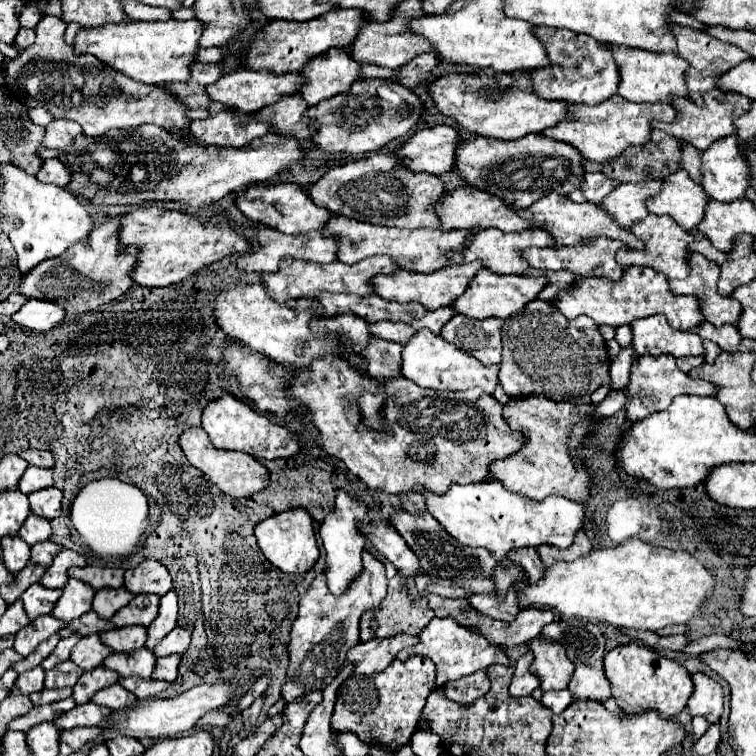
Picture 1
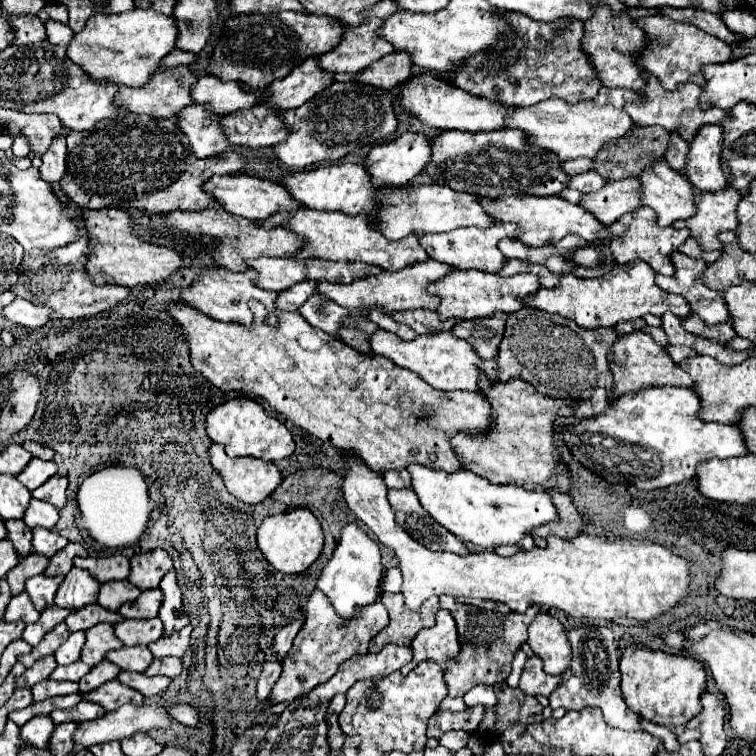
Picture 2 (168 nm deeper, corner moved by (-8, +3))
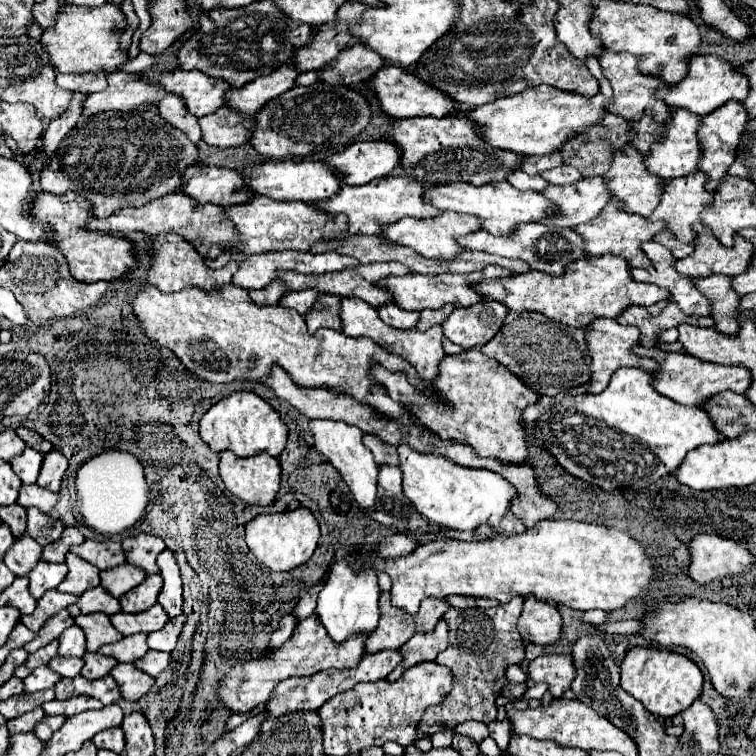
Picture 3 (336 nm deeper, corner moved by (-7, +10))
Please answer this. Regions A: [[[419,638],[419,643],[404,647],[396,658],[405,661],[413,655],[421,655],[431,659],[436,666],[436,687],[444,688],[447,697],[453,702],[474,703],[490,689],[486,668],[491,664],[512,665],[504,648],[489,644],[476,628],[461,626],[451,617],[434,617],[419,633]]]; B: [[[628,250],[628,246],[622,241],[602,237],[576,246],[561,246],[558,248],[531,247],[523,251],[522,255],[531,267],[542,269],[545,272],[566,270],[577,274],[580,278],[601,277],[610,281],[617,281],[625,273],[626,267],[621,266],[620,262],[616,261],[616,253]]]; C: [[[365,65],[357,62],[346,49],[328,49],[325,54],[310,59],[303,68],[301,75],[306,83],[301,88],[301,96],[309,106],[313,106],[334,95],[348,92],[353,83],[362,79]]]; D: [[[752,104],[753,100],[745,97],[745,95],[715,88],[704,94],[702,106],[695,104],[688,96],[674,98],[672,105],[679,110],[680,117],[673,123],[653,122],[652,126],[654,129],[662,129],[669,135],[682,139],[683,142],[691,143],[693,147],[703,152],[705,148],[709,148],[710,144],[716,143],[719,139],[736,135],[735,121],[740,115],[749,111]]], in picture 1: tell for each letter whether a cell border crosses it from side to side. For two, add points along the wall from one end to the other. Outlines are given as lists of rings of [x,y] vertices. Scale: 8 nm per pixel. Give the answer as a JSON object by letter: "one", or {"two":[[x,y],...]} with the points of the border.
{"A":{"two":[[485,670],[480,669],[455,680],[450,680],[444,687]]},"B":"one","C":"one","D":"one"}

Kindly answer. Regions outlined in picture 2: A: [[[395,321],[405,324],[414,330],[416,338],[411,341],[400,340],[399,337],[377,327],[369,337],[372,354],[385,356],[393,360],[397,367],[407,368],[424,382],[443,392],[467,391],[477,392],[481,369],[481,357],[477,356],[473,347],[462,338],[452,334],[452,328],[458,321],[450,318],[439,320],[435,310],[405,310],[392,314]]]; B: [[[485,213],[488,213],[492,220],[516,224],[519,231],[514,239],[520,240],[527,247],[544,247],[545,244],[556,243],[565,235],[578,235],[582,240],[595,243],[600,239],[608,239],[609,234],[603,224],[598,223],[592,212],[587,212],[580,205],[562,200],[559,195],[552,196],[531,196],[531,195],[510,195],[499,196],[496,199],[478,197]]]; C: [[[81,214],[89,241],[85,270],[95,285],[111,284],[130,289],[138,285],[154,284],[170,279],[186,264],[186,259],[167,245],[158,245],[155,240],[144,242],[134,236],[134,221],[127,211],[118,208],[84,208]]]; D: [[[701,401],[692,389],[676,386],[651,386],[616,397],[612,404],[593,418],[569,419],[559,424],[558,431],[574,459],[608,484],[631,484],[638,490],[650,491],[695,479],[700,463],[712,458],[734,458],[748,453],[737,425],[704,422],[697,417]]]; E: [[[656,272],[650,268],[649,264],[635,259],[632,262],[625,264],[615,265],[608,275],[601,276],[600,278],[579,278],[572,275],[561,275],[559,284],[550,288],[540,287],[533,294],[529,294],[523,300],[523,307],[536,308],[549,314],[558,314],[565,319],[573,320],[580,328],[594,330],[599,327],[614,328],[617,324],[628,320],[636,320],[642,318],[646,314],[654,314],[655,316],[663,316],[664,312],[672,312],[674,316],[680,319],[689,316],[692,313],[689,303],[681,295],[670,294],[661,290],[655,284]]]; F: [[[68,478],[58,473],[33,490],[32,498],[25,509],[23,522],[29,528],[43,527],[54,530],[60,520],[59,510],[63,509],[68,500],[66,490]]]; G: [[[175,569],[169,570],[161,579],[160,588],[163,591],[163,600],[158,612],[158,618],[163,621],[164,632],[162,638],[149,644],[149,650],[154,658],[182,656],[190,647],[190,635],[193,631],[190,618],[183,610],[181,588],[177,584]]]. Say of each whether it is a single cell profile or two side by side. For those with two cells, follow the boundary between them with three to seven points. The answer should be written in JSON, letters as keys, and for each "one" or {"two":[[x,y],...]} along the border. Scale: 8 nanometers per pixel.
{"A":{"two":[[451,331],[429,332],[417,336]]},"B":"one","C":"one","D":"one","E":"one","F":{"two":[[32,497],[47,501],[58,510]]},"G":{"two":[[189,625],[184,625],[177,631],[162,637]]}}

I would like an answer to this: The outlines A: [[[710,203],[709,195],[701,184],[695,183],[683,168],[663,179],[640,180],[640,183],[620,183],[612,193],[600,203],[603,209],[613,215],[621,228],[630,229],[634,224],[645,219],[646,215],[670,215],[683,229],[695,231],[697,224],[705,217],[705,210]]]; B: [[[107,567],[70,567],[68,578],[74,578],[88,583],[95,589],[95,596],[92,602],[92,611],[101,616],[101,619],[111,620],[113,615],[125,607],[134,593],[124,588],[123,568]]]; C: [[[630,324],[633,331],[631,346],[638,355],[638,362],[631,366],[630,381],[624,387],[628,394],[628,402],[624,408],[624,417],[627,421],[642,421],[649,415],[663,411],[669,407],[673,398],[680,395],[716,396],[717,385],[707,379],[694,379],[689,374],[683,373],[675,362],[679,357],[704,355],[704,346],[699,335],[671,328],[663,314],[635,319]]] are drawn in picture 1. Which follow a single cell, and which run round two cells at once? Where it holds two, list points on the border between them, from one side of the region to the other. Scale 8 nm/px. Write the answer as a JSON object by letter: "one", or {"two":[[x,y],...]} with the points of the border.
{"A":{"two":[[663,179],[660,190],[646,202],[649,212]]},"B":{"two":[[123,588],[104,587],[95,591]]},"C":{"two":[[638,356],[643,353],[653,355],[668,353],[675,358]]}}

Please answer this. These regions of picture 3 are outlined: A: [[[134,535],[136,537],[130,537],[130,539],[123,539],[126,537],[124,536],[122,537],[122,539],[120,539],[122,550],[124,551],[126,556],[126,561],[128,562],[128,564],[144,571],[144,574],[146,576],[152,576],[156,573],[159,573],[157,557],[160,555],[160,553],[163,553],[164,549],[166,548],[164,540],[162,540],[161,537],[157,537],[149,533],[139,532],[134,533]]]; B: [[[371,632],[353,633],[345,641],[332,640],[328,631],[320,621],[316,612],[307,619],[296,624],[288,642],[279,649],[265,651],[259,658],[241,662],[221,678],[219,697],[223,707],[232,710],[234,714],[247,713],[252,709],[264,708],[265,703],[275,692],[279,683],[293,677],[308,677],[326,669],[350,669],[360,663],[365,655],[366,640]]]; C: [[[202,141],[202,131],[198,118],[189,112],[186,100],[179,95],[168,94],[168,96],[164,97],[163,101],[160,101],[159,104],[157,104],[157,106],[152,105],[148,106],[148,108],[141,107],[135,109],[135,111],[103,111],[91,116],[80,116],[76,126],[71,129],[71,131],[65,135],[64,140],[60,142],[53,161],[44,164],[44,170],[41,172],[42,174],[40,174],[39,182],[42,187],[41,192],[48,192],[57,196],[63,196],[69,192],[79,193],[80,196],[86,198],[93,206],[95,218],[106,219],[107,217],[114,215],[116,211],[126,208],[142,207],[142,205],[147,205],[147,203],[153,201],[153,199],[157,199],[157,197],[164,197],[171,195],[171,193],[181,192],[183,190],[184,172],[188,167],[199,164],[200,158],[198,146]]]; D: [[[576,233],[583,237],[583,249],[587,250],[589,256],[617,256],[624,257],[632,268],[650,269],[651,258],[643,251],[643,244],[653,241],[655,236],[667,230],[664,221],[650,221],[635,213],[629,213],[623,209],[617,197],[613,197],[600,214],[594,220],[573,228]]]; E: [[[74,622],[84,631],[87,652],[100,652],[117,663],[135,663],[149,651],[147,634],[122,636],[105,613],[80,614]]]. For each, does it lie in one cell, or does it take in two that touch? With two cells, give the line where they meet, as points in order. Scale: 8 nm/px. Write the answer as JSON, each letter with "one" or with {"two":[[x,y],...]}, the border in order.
{"A":"one","B":"one","C":{"two":[[157,106],[156,108],[159,113],[197,146]]},"D":"one","E":{"two":[[123,638],[115,642],[103,644],[99,651]]}}

